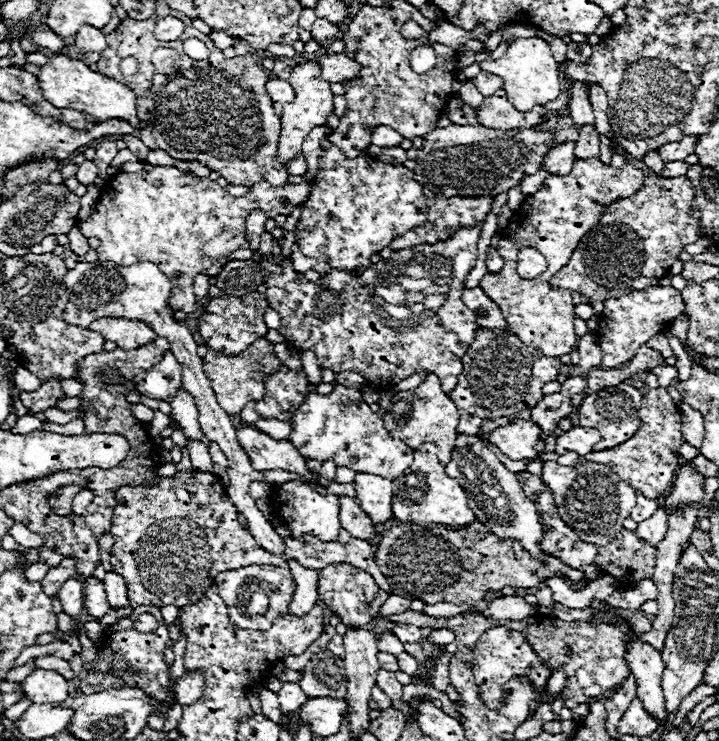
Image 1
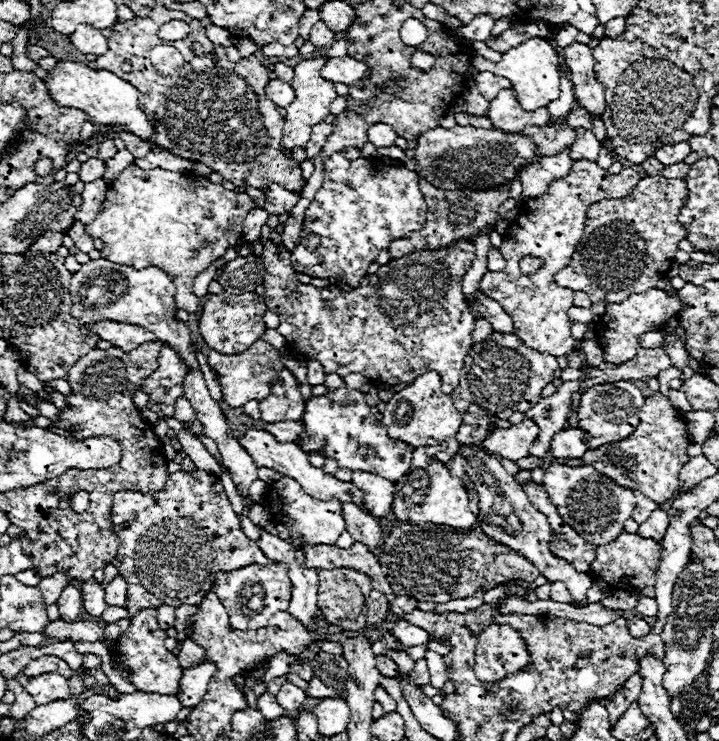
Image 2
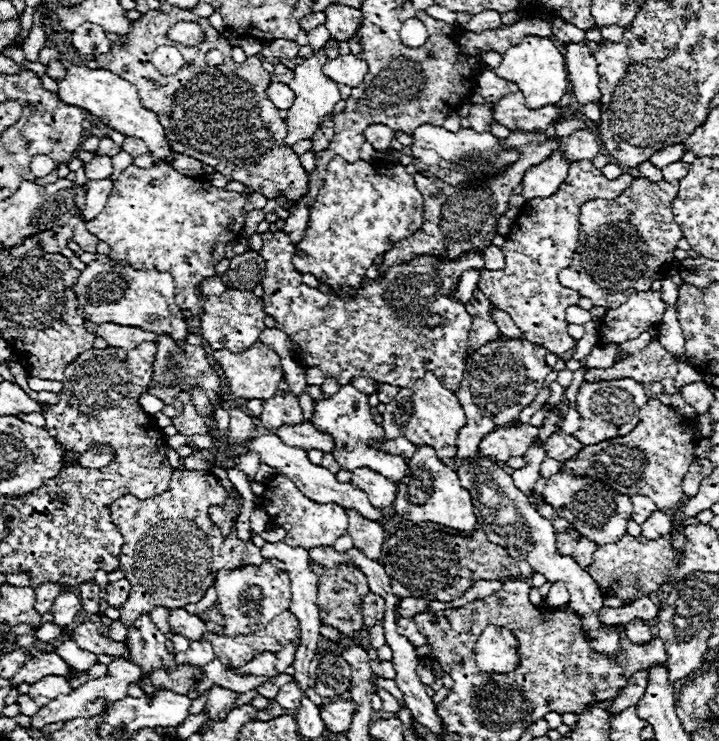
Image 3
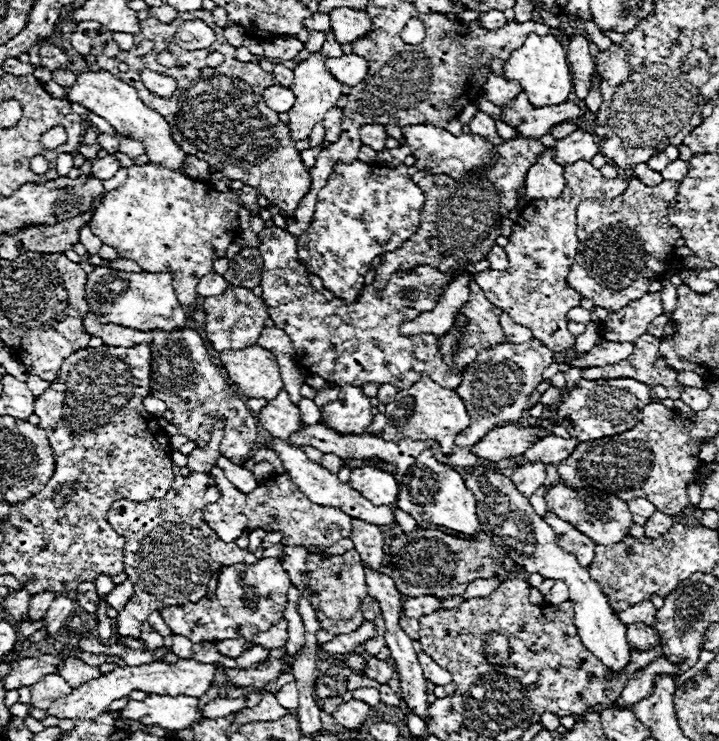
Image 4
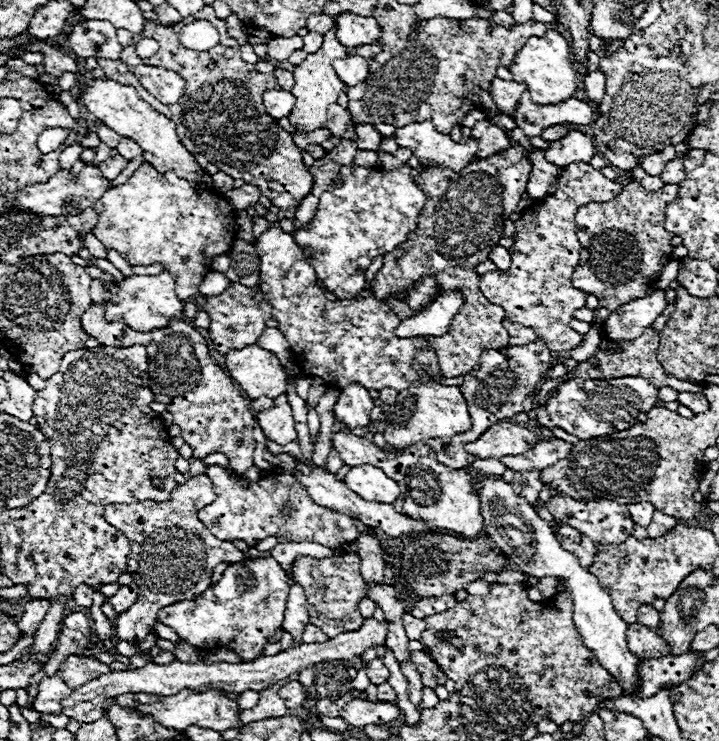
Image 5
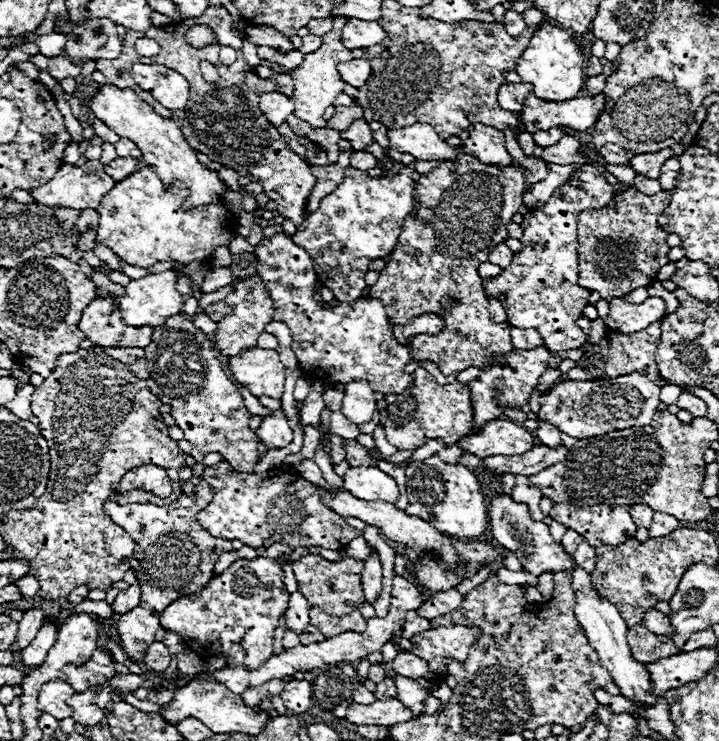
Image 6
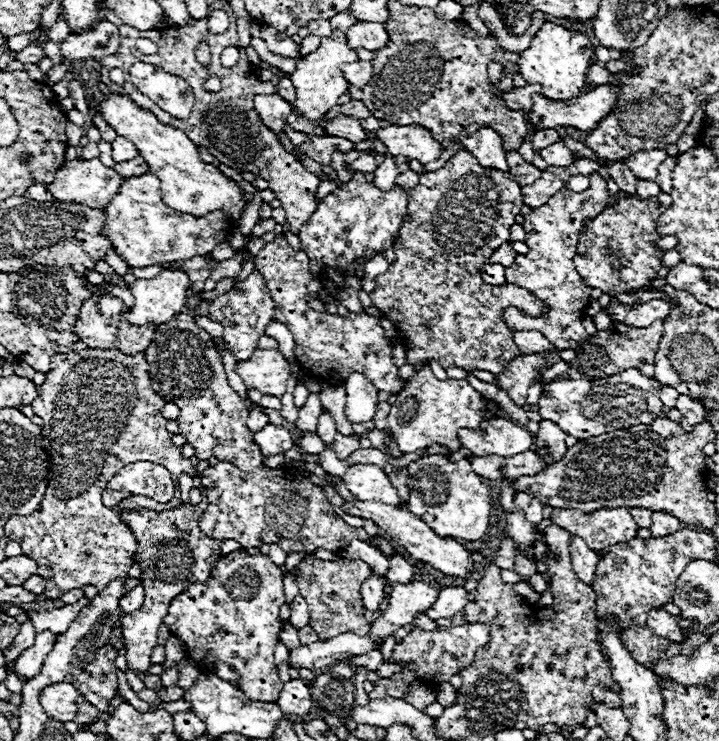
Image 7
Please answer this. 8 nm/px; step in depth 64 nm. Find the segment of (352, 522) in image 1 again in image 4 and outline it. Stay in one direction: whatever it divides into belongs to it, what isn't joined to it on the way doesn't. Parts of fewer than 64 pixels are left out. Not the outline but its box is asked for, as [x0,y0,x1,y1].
[350,518,384,568]

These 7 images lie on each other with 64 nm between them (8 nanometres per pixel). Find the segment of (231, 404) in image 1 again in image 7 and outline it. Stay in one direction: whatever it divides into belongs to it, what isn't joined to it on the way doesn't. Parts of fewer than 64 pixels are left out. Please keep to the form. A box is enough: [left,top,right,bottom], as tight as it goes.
[236,350,290,398]

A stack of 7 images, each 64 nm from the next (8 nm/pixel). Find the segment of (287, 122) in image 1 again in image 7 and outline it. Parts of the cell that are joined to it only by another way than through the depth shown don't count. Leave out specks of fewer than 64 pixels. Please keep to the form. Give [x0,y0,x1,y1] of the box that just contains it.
[290,12,358,122]

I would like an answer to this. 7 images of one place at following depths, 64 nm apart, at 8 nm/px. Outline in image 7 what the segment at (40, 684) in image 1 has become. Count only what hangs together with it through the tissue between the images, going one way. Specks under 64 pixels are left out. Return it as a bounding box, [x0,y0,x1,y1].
[40,682,80,722]

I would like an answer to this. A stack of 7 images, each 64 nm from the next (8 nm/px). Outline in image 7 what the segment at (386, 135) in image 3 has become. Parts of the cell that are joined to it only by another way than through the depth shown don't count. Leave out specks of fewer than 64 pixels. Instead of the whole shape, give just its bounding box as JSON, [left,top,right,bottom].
[326,114,368,144]

